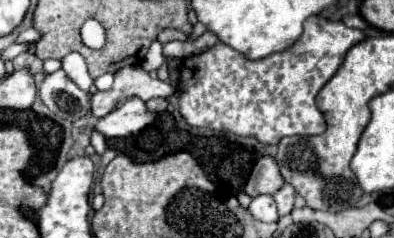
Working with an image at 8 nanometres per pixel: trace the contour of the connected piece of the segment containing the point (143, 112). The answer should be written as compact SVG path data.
M134 97L122 103L120 107L116 107L106 117L98 119L96 129L104 137L114 139L114 137L128 137L128 135L140 133L144 127L148 127L148 123L154 123L154 121L156 121L156 113L150 111L142 99Z

